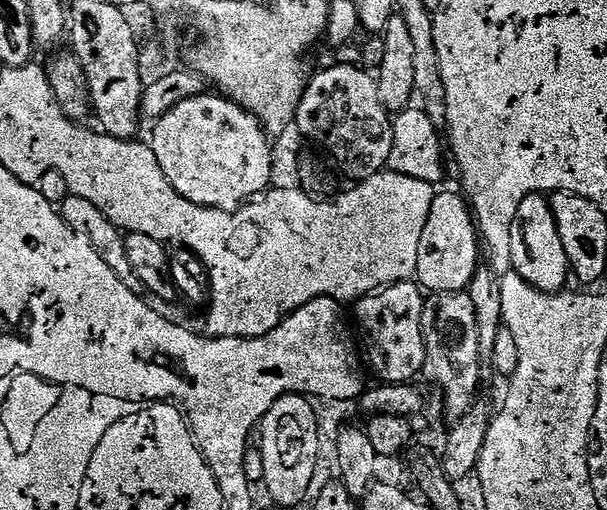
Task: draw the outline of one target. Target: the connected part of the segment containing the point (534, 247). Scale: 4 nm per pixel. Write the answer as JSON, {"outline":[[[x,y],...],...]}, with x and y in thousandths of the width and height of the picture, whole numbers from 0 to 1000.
{"outline":[[[885,380],[860,388],[853,412],[847,420],[847,435],[837,453],[840,482],[835,504],[853,508],[852,527],[876,541],[868,547],[870,557],[895,565],[900,573],[921,573],[939,549],[939,520],[932,506],[932,490],[926,490],[926,467],[919,459],[919,443],[913,435],[909,406],[901,382]]]}

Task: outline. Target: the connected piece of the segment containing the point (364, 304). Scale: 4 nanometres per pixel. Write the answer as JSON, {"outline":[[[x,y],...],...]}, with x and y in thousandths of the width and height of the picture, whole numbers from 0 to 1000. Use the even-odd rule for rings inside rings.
{"outline":[[[659,549],[585,590],[590,682],[598,712],[613,720],[621,747],[634,755],[672,753],[697,731],[702,712],[702,653],[695,647],[700,586],[690,555]]]}

